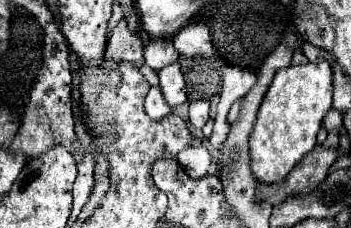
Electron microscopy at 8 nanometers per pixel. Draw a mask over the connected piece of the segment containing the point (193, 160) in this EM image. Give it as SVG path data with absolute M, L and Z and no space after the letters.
M189 146L189 148L181 150L177 154L177 160L189 176L197 176L197 178L205 176L209 170L209 164L211 164L211 156L203 146L199 146L199 148Z

